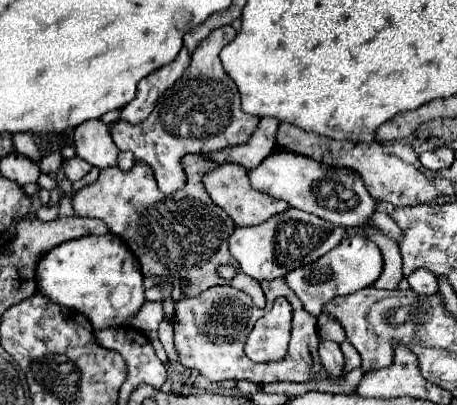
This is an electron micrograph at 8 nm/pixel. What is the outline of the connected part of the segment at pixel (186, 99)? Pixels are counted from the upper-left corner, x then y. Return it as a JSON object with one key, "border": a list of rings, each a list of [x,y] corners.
{"border":[[[231,26],[213,30],[191,54],[191,64],[183,76],[157,100],[155,110],[141,124],[117,122],[111,136],[119,150],[131,150],[137,160],[153,168],[155,180],[163,194],[171,194],[187,184],[183,170],[183,156],[193,152],[217,152],[229,146],[245,144],[259,126],[259,118],[241,110],[237,86],[225,74],[219,52],[235,38]]]}

